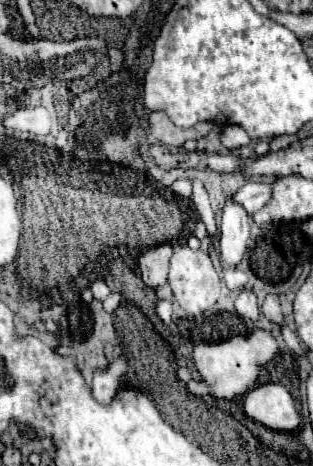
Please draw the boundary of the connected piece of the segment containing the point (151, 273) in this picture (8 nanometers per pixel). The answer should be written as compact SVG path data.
M169 244L153 246L141 254L139 270L141 270L143 282L149 288L157 290L167 282L167 268L169 268L171 254L173 254L173 248Z

